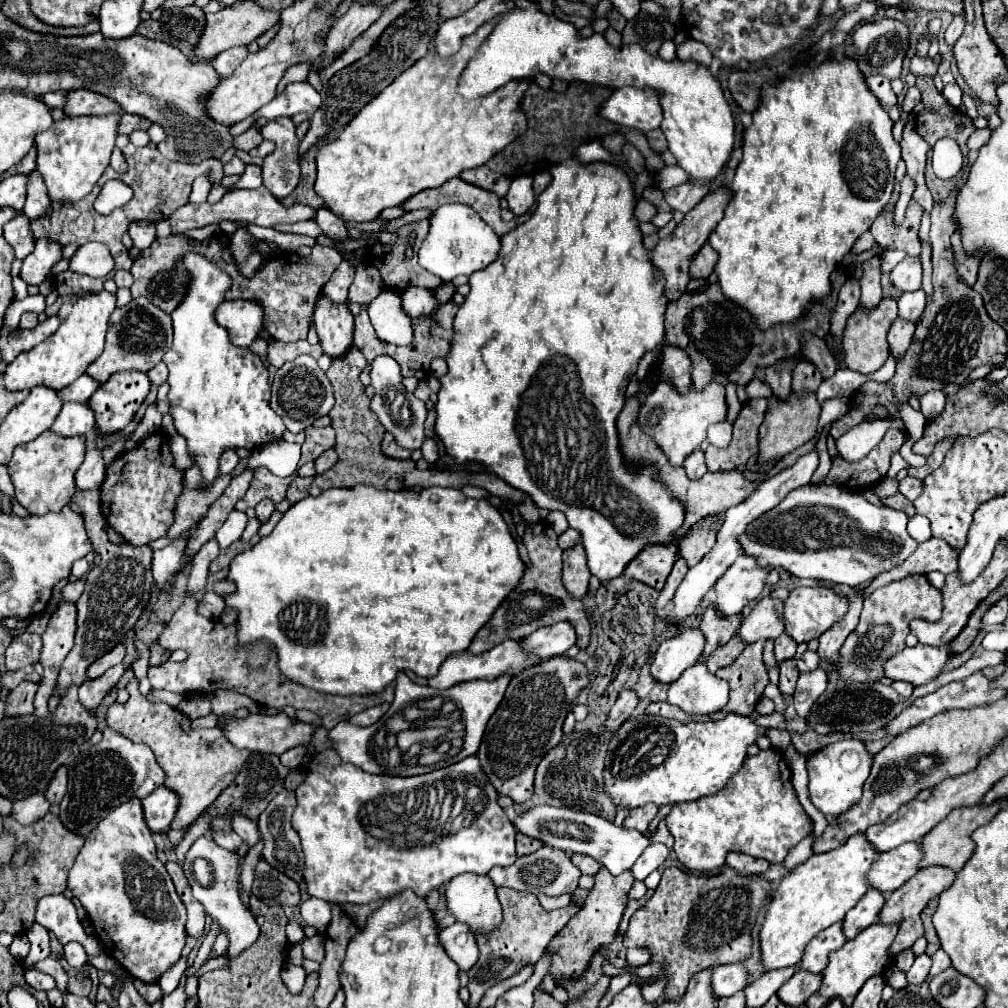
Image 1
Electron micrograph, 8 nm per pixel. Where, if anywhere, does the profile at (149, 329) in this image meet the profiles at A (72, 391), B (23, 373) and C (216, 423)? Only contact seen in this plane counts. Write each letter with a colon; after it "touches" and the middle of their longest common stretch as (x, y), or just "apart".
A: touches (93, 377)
B: touches (104, 341)
C: touches (172, 337)

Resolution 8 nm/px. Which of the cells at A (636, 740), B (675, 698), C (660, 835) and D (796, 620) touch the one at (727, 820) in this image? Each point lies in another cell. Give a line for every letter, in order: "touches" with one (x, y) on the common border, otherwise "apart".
A: touches (716, 791)
B: apart
C: touches (669, 831)
D: apart

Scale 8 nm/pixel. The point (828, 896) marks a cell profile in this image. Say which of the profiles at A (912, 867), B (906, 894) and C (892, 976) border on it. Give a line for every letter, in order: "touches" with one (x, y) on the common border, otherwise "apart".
A: touches (869, 870)
B: apart
C: apart

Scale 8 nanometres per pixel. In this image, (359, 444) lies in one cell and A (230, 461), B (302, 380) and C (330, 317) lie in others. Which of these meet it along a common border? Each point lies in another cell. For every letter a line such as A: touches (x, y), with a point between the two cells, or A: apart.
A: apart
B: touches (332, 392)
C: touches (344, 353)

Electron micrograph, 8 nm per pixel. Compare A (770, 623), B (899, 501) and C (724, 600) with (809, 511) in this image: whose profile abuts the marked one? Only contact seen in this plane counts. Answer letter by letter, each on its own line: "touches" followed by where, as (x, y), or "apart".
A: apart
B: touches (897, 509)
C: touches (758, 560)

